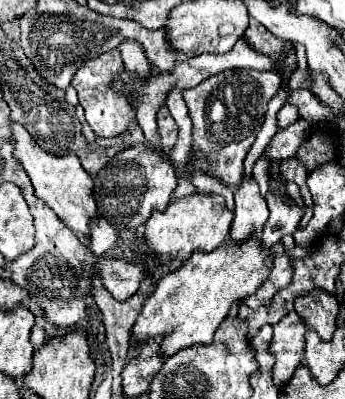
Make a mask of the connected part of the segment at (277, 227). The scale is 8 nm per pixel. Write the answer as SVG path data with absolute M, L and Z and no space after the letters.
M278 163L272 165L272 175L278 181L278 189L270 191L266 195L268 201L268 209L270 209L270 217L264 225L264 233L262 233L262 247L270 249L274 243L278 243L284 235L292 235L298 229L298 221L302 219L302 211L298 209L296 203L286 205L282 201L282 193L284 193L284 185L280 183L280 173L278 173Z

